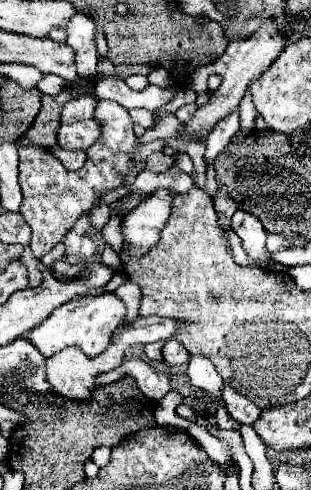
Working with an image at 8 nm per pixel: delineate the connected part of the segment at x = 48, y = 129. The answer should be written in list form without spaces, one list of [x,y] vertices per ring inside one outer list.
[[[65,86],[57,96],[41,96],[41,110],[31,124],[31,128],[23,134],[19,140],[21,146],[41,146],[51,148],[57,144],[57,130],[59,130],[59,116],[63,110],[63,104],[67,100],[73,100],[77,92],[71,86]]]

